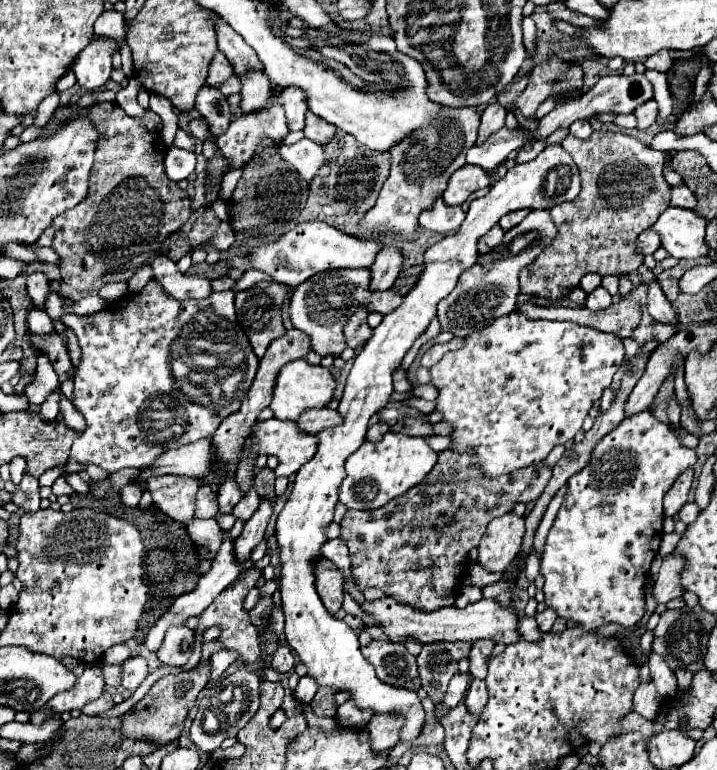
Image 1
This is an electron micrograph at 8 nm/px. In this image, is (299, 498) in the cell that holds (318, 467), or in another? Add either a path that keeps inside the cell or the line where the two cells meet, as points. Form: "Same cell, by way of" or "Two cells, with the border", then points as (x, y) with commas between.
Same cell, by way of (307, 488)

